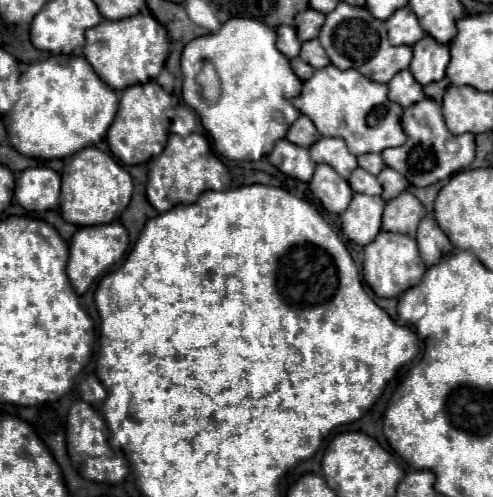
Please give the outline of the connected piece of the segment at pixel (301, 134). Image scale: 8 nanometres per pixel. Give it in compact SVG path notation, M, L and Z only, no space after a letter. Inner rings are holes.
M300 115L288 129L288 135L286 139L294 145L300 145L300 147L310 147L312 143L316 143L320 139L320 133L318 129L314 127L314 123L306 117L306 115Z

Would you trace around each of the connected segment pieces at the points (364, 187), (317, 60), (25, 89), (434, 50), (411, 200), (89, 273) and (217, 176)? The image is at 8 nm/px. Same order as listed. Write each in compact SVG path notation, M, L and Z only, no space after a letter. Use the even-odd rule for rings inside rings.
M360 167L352 171L352 175L348 177L348 183L352 185L352 191L356 191L356 193L366 193L366 195L382 193L382 185L378 183L378 179Z
M312 39L312 41L304 41L302 43L302 51L300 51L300 59L310 63L314 69L322 69L326 65L330 65L328 61L328 55L324 53L322 45L318 39Z
M52 55L32 63L20 75L18 101L10 113L8 139L12 147L34 159L62 159L104 139L118 109L118 95L104 85L78 55Z
M426 35L412 49L414 49L414 57L410 63L410 71L416 77L416 81L420 85L440 81L444 77L448 61L450 61L448 45L442 45L434 37Z
M404 191L400 193L400 197L394 197L392 201L386 203L384 217L382 217L382 229L414 237L416 227L422 217L424 217L422 203L412 193Z
M108 223L108 225L94 225L94 227L80 227L70 241L70 259L68 259L68 279L78 295L84 295L88 287L102 277L112 265L116 265L124 253L128 251L128 231L122 223Z
M192 133L186 139L180 135L170 135L168 145L162 155L149 163L146 197L156 211L168 211L180 203L194 203L202 191L220 191L230 187L230 173L224 163L216 157L210 141L204 135Z

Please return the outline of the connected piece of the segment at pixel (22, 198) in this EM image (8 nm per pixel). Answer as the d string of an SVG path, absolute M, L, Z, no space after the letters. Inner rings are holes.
M48 167L24 169L14 188L15 201L26 211L48 211L58 205L61 176Z

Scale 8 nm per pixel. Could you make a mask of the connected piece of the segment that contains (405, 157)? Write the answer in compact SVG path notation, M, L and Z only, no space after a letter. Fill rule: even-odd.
M430 97L404 109L402 125L406 125L404 131L408 133L408 141L402 147L382 151L382 159L388 167L402 173L416 187L428 187L432 183L438 183L438 181L454 175L456 171L468 167L475 159L475 136L471 133L460 135L448 133L448 129L444 125L444 117L440 113L440 103ZM408 125L418 125L416 131L420 131L420 133L410 133Z

